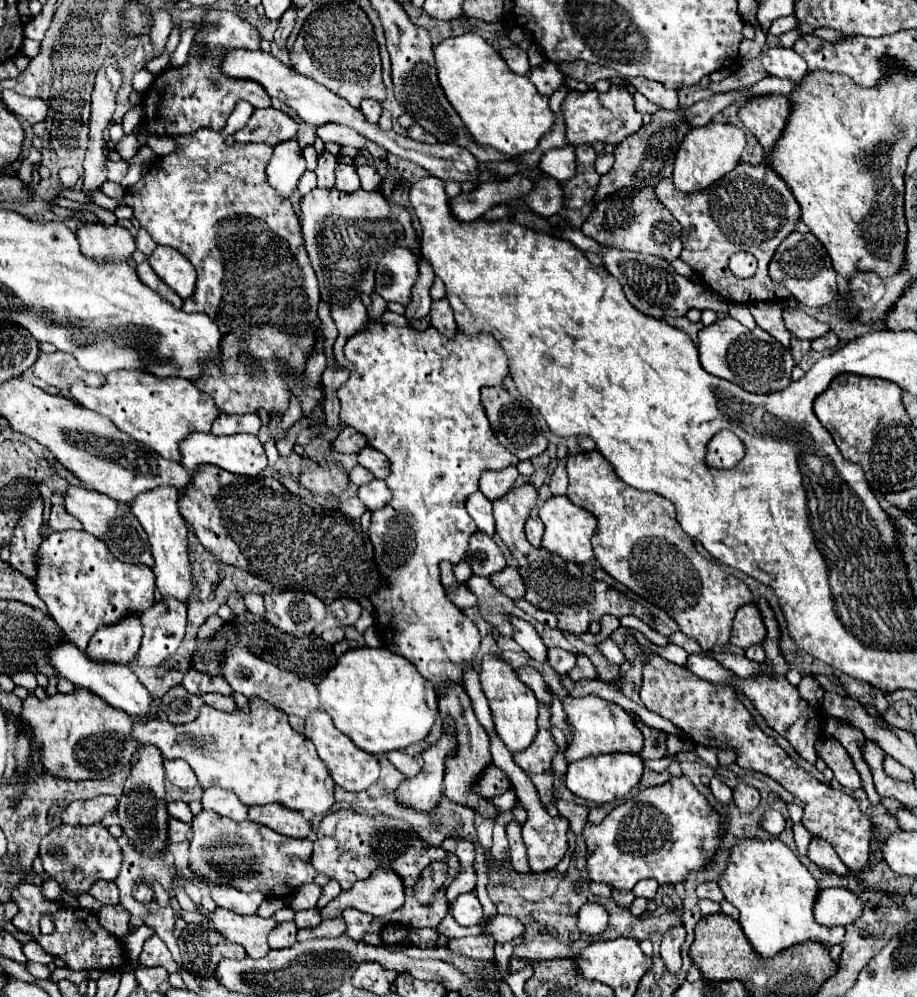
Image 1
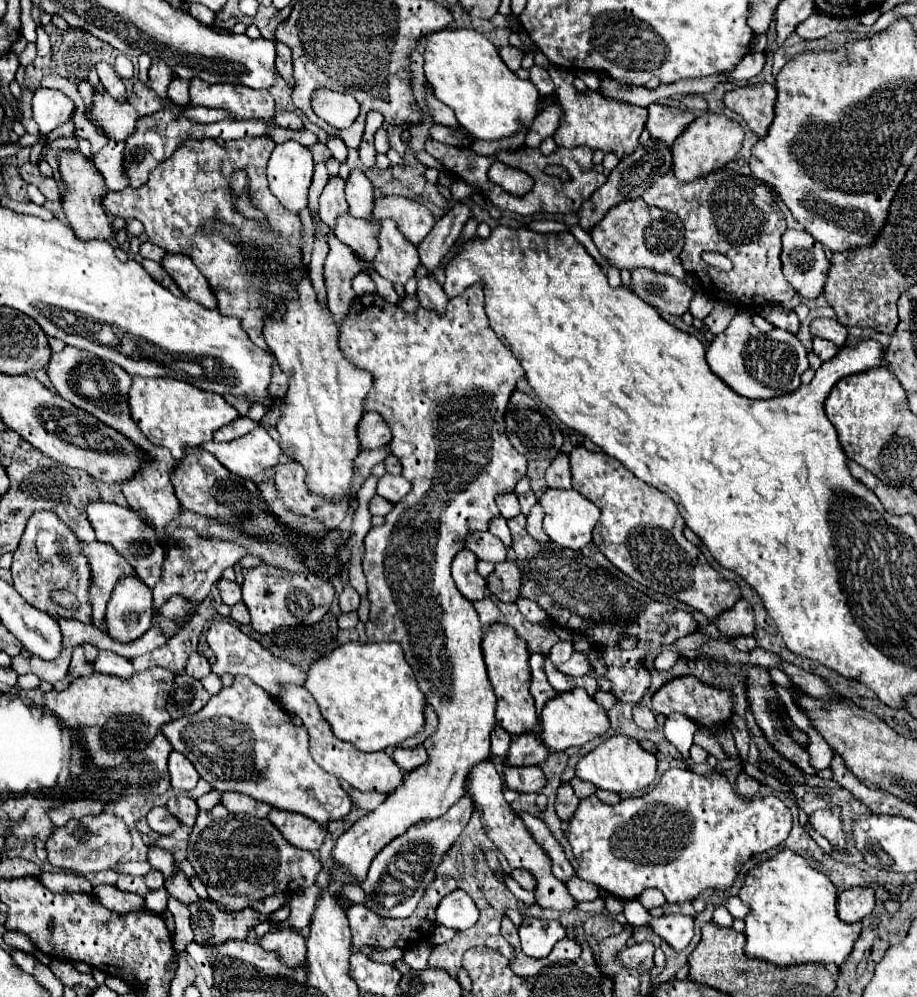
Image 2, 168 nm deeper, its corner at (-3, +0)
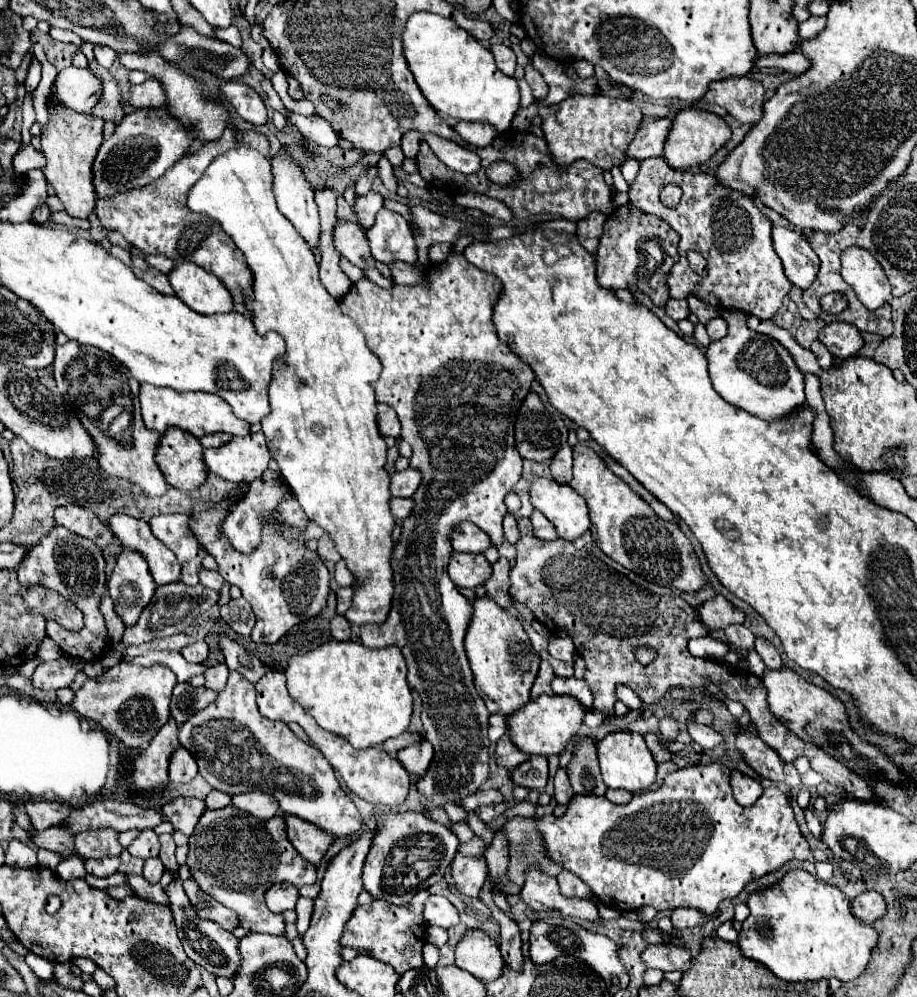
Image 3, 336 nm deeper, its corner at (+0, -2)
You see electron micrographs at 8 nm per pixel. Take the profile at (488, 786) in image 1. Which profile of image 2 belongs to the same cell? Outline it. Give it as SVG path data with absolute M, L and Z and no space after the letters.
M503 767L505 787L519 793L537 793L545 785L545 777L539 767Z

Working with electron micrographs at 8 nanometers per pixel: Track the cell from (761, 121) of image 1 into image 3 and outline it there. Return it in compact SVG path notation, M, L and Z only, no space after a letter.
M728 77L724 81L710 83L704 93L706 103L724 107L734 119L754 125L762 117L764 87L760 81L750 77Z

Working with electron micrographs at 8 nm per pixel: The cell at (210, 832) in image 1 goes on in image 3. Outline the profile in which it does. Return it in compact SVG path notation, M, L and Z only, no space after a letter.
M232 805L214 811L206 809L196 825L196 833L190 835L188 847L188 867L196 883L218 903L236 911L240 927L248 931L286 935L284 917L266 907L264 893L280 881L302 887L312 885L318 879L316 867L302 859L288 841L282 815L262 821L242 811L232 813Z

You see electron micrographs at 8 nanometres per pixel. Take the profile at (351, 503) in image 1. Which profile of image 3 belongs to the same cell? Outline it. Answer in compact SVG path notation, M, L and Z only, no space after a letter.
M400 497L392 499L392 515L396 519L408 517L412 511L414 511L414 499L412 497L408 497L408 499L400 499Z

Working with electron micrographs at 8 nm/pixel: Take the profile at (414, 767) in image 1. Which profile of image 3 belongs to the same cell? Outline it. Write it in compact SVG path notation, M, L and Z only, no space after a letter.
M420 741L420 743L414 743L410 747L404 747L398 751L398 761L404 765L404 769L408 773L414 773L414 775L424 775L426 769L430 767L432 763L432 757L434 757L434 749L428 741Z

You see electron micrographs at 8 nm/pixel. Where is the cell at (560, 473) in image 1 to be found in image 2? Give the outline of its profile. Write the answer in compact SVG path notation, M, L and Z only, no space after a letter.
M557 455L551 467L547 469L547 485L555 489L571 489L571 473L569 473L567 455Z

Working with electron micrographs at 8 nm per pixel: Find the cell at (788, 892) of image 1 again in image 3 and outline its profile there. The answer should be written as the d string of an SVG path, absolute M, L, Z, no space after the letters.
M790 869L780 883L752 893L746 905L750 909L750 915L742 923L738 947L744 957L764 963L774 975L782 977L784 981L818 981L830 977L852 981L864 973L880 939L872 925L866 925L852 915L850 899L840 889L814 879L802 869Z

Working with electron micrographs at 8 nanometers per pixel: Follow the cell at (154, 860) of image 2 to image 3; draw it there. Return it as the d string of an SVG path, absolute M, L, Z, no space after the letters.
M142 829L140 835L138 835L138 837L130 843L130 847L128 847L130 855L142 857L142 859L156 857L156 855L158 855L158 849L160 849L158 835L156 835L152 829Z

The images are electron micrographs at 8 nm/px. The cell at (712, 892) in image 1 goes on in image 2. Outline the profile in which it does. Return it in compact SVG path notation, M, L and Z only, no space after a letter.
M727 897L725 901L723 901L723 905L729 909L729 913L733 915L733 917L739 917L739 919L743 919L745 915L747 915L747 907L745 907L745 903L741 903L741 899L737 899L737 897Z

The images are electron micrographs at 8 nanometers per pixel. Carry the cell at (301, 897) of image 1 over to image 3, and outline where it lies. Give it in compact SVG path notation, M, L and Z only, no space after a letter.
M300 897L298 905L296 905L296 913L298 913L298 921L296 921L296 929L300 935L306 933L308 925L310 925L310 917L314 913L314 901L308 897Z

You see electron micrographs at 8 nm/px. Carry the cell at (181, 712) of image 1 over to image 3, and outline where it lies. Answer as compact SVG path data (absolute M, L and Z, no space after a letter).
M178 683L172 693L172 717L178 725L186 723L194 713L208 707L212 701L216 701L218 693L208 687L192 687L190 683Z

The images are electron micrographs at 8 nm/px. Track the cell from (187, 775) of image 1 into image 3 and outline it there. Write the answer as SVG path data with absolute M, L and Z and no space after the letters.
M178 747L170 759L170 781L188 783L196 777L196 773L198 773L198 765L192 753L184 747Z

